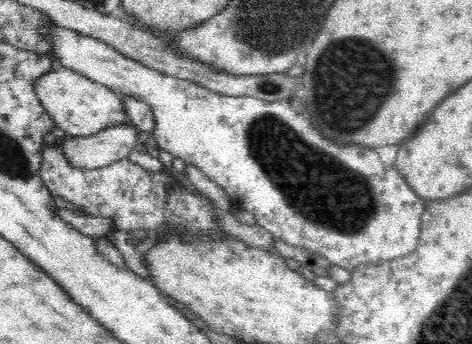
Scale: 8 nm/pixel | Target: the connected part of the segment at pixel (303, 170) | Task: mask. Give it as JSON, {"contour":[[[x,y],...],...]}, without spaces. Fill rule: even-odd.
{"contour":[[[54,23],[44,25],[44,36],[52,42],[52,53],[58,57],[56,66],[72,69],[88,77],[92,82],[106,85],[116,96],[128,95],[146,103],[154,113],[154,118],[156,118],[155,130],[153,132],[154,139],[158,142],[159,150],[164,150],[172,154],[173,157],[180,157],[186,165],[194,165],[201,169],[208,176],[208,179],[214,181],[216,185],[220,185],[232,200],[239,200],[244,210],[254,214],[256,223],[268,230],[275,239],[285,241],[292,247],[307,249],[312,253],[317,253],[325,257],[331,265],[338,265],[338,267],[343,267],[349,272],[354,271],[360,265],[370,265],[370,263],[378,263],[378,261],[392,261],[392,259],[398,259],[398,257],[406,257],[406,255],[410,255],[416,249],[416,245],[420,241],[420,223],[422,223],[422,217],[426,210],[426,202],[414,193],[414,190],[408,185],[404,176],[395,166],[386,166],[380,160],[378,153],[373,148],[354,144],[342,146],[324,138],[315,127],[312,127],[311,122],[304,115],[298,113],[292,107],[289,101],[272,101],[272,103],[267,103],[258,97],[233,97],[212,92],[210,89],[188,81],[188,79],[169,77],[161,72],[156,72],[155,69],[150,69],[148,66],[118,53],[116,49],[99,39],[82,35],[64,27],[57,27]]]}

